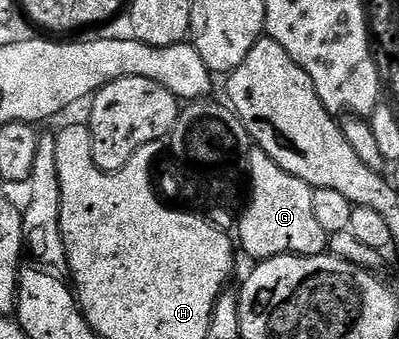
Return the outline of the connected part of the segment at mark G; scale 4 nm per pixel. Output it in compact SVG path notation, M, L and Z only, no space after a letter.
M259 147L249 148L246 154L246 177L247 173L252 180L252 198L248 201L248 210L238 217L238 245L242 253L244 248L245 255L259 263L287 253L309 257L329 248L329 234L322 231L314 215L312 186L282 171L282 167L278 167L278 163L274 163L274 159Z

